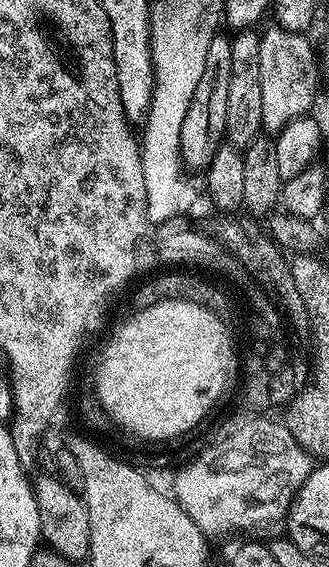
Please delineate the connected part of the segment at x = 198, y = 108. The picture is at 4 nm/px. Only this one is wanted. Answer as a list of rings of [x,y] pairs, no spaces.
[[[218,34],[212,39],[207,52],[207,66],[183,120],[183,127],[180,130],[181,161],[188,171],[189,169],[206,171],[215,153],[222,147],[225,138],[227,97],[230,94],[231,46],[232,39],[228,35],[225,37],[225,34]]]

